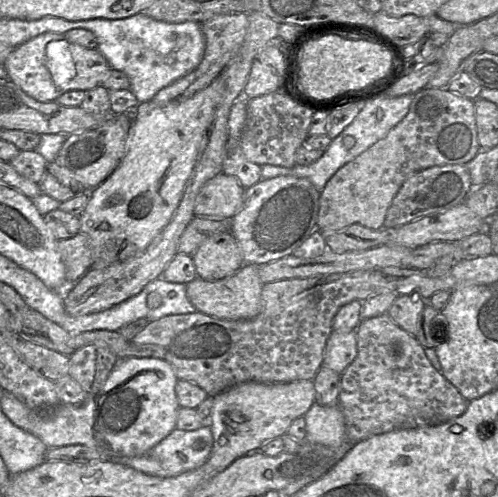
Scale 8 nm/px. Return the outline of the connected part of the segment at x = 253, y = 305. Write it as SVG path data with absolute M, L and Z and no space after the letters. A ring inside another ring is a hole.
M244 264L234 274L215 281L196 277L187 283L186 293L198 312L220 319L245 320L256 317L262 308L263 282L259 275L260 266Z

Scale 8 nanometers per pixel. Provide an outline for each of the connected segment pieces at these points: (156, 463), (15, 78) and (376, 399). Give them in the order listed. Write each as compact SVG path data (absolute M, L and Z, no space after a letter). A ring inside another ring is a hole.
M204 425L194 431L174 429L143 456L116 456L107 461L120 463L156 477L174 477L203 465L211 453L212 445L213 436L208 425ZM202 442L205 443L204 447L202 447Z
M53 32L40 34L14 48L3 66L8 74L8 78L16 86L28 96L40 102L55 102L65 92L71 90L88 91L100 86L109 76L112 69L106 58L97 49L88 49L74 44L67 40L64 34Z
M388 313L362 320L357 327L358 353L341 374L338 405L346 424L348 440L358 443L374 435L399 429L416 429L445 423L461 416L468 401L458 389L439 373L425 354L418 339L398 326Z

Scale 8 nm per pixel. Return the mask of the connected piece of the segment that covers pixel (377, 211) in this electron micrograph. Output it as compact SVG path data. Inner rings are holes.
M425 87L413 95L407 115L385 138L345 164L330 178L321 191L316 230L338 231L353 224L360 224L370 229L381 229L394 197L411 175L433 166L466 165L479 151L474 100L448 89Z

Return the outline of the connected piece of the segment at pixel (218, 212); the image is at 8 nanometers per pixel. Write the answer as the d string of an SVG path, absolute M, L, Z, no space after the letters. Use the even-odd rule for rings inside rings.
M220 173L207 181L195 201L197 217L231 220L243 207L245 188L233 176Z

